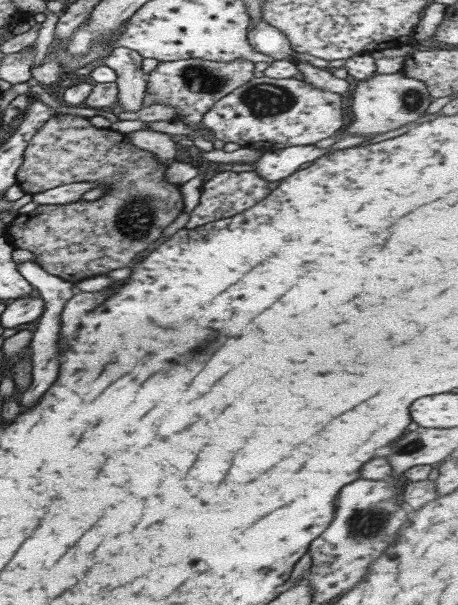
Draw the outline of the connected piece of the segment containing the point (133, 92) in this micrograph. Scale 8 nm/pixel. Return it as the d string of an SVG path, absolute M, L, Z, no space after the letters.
M115 47L103 59L103 64L111 68L117 78L118 105L127 112L135 112L142 107L146 89L145 75L141 71L142 56L127 47Z

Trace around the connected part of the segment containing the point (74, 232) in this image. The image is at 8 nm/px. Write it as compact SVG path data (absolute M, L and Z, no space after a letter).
M56 113L47 122L44 122L44 126L39 128L25 147L22 163L15 173L15 183L25 194L28 193L30 195L49 190L56 186L63 186L64 184L75 182L96 182L97 185L104 184L106 185L106 191L96 200L85 201L81 199L64 205L37 205L36 208L28 214L17 214L17 216L13 217L13 220L6 226L6 234L4 236L12 245L13 249L21 248L21 250L29 250L29 252L33 254L31 261L38 264L45 272L55 275L57 278L62 278L71 284L75 284L84 278L97 276L98 274L106 274L110 270L115 270L115 268L125 268L125 266L131 264L131 258L135 258L135 254L143 252L151 242L162 236L161 231L163 228L169 226L169 224L175 220L175 217L179 216L179 213L182 212L180 187L165 181L163 177L165 169L166 166L161 164L153 153L141 150L131 143L128 143L128 138L123 133L113 132L113 130L109 129L95 128L88 123L87 118L79 115Z

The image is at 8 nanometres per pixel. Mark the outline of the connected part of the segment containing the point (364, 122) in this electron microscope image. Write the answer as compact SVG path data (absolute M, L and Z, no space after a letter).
M401 71L393 74L375 72L369 79L359 81L351 96L353 121L344 129L347 135L375 138L395 128L411 126L411 122L422 120L431 98L425 85L415 79L407 78Z

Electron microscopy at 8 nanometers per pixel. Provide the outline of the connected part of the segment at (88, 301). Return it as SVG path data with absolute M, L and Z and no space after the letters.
M77 292L73 297L67 300L63 311L61 311L61 336L59 336L59 350L63 348L63 344L67 346L67 342L71 340L75 328L81 324L81 318L85 312L89 312L93 306L97 306L99 302L103 302L111 292Z

